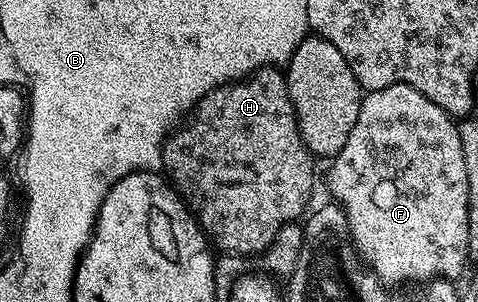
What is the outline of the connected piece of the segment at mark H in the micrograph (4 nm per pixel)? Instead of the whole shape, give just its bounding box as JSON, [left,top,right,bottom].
[162,66,316,255]

